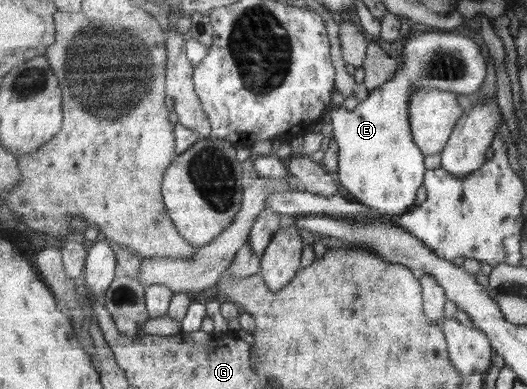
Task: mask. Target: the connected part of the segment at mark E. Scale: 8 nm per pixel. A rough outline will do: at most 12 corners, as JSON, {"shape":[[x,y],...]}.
{"shape":[[412,31],[393,78],[332,107],[339,180],[399,216],[426,165],[410,126],[419,87],[474,97],[488,65],[454,31]]}

